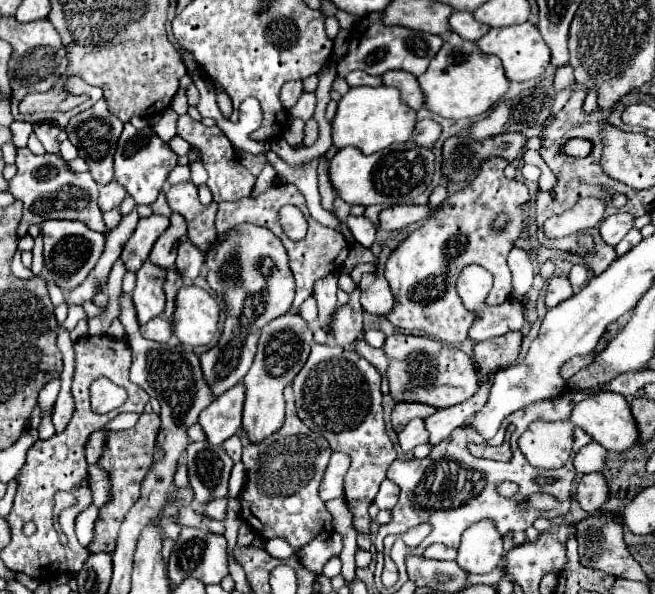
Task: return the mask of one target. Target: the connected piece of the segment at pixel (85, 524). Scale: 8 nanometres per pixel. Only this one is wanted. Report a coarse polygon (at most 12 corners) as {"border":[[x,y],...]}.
{"border":[[97,506],[75,520],[75,532],[83,546],[93,542]]}

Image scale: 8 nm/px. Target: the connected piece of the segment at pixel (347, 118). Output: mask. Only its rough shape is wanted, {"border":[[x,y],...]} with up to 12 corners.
{"border":[[391,86],[351,88],[333,144],[373,154],[407,142],[417,112]]}

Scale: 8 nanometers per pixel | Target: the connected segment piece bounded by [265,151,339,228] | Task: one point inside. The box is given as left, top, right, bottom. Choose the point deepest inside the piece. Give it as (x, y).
(304, 176)

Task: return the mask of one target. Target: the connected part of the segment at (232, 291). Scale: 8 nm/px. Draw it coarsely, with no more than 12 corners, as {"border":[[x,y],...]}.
{"border":[[241,224],[205,256],[227,306],[201,354],[213,396],[243,380],[263,326],[289,312],[281,240]]}

